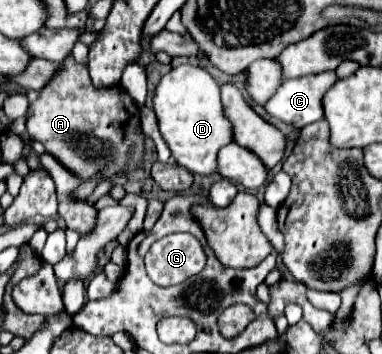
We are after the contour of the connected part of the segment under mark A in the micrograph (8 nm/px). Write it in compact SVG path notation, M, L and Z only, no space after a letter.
M68 56L62 64L62 72L50 80L42 92L30 92L28 110L28 134L44 144L48 154L62 160L62 164L74 168L84 180L102 170L106 178L122 174L122 166L128 156L128 148L134 144L134 154L128 158L128 170L142 158L144 136L140 132L140 112L124 88L94 88L90 84L88 68L76 64Z

